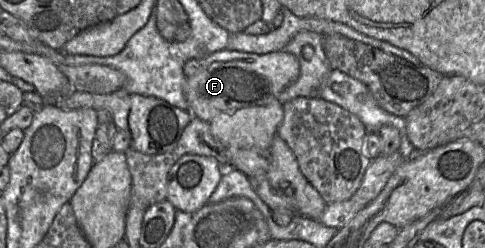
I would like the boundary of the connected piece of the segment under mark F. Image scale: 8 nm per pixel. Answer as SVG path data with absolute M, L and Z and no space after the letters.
M237 50L216 51L200 61L200 68L191 77L185 77L185 96L189 111L200 120L210 122L221 114L232 114L243 108L263 106L278 100L278 96L294 83L300 74L300 62L297 57L285 50L266 54L256 54Z

